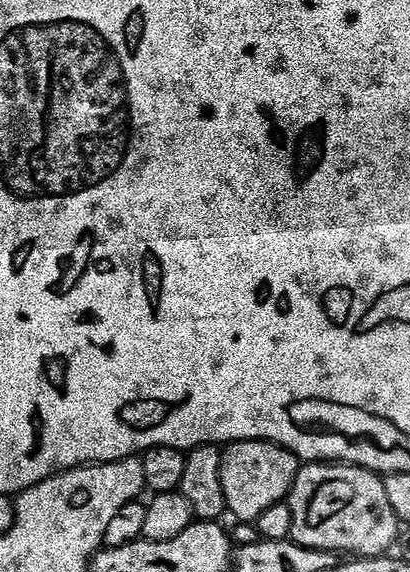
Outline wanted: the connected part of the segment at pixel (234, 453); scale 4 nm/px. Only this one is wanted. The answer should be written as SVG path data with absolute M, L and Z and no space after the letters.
M247 439L244 441L238 441L236 443L228 444L221 452L221 476L223 477L223 497L225 498L225 505L228 514L234 515L237 521L255 521L266 509L271 509L271 505L282 502L288 496L289 491L293 488L293 482L297 476L299 470L299 460L297 456L292 455L290 451L286 451L283 447L278 447L276 443L266 443L259 439Z

